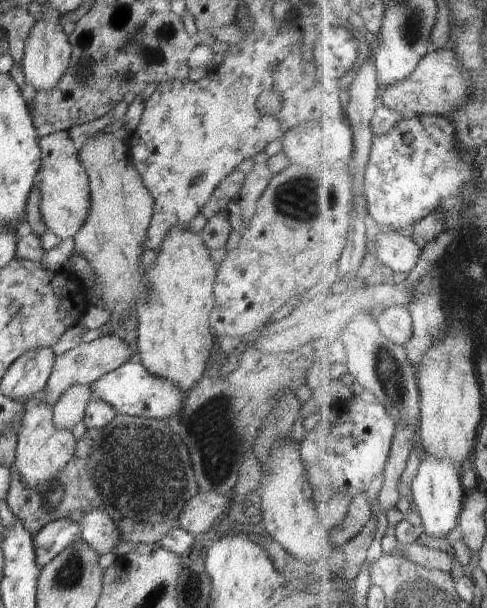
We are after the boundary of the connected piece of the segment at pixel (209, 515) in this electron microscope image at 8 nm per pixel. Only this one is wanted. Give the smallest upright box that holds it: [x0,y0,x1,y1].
[178,492,229,537]

